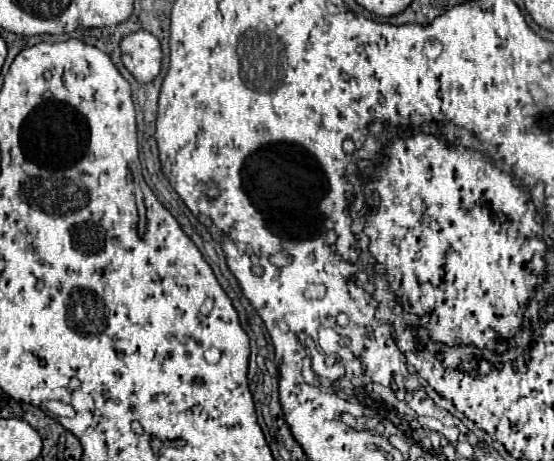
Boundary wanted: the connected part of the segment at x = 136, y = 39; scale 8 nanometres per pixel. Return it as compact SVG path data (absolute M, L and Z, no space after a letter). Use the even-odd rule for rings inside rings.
M133 32L121 40L121 60L137 82L151 82L161 72L161 44L145 32Z

